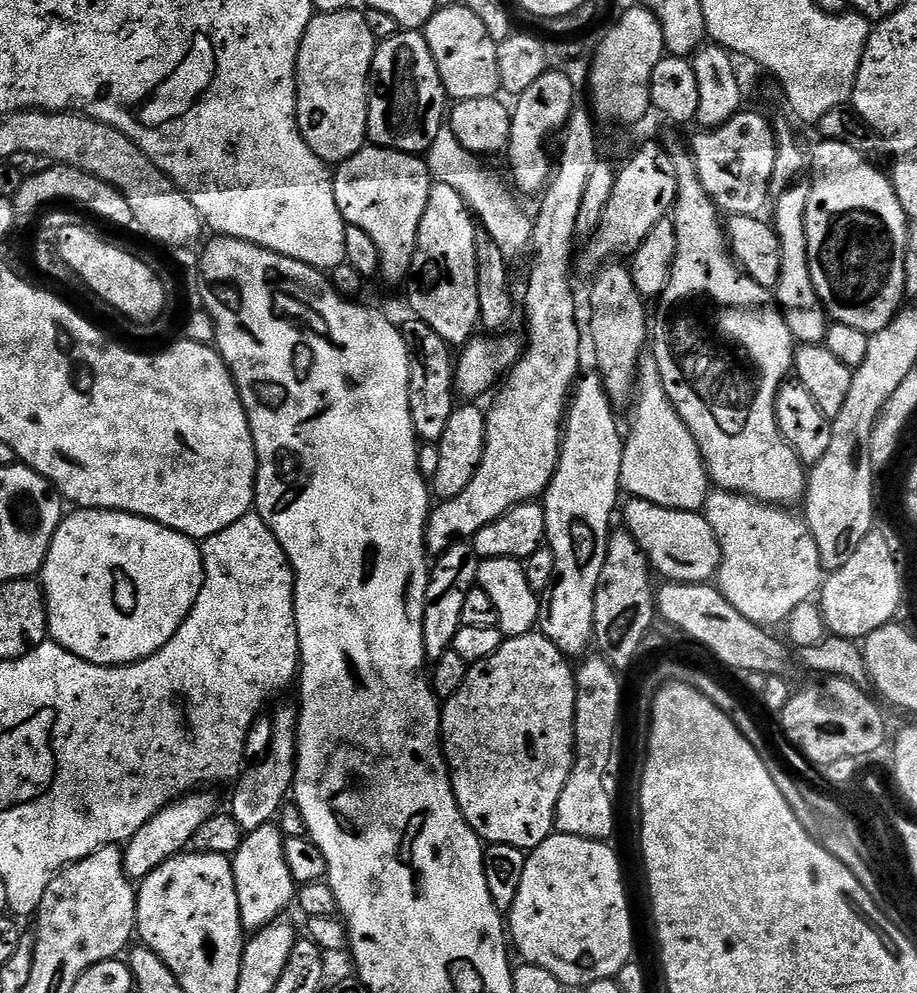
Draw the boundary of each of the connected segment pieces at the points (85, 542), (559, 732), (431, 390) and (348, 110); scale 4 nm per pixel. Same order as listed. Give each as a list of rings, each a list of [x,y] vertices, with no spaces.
[[[85,508],[69,511],[65,515],[64,521],[58,526],[58,530],[50,542],[50,550],[44,559],[43,576],[42,589],[48,612],[47,635],[50,637],[51,643],[70,650],[70,654],[74,654],[91,664],[107,668],[120,668],[123,664],[137,664],[139,660],[150,658],[162,646],[166,646],[166,642],[170,642],[170,638],[174,638],[174,634],[190,614],[190,610],[204,585],[204,553],[197,541],[182,535],[181,532],[175,532],[172,528],[162,526],[158,522],[148,519],[147,516],[132,516],[129,512]]]
[[[533,630],[525,636],[505,639],[494,655],[471,665],[466,674],[466,682],[462,682],[462,686],[449,700],[443,701],[440,731],[452,781],[452,792],[456,796],[460,813],[464,815],[468,825],[480,835],[485,845],[505,844],[531,850],[537,848],[545,838],[553,835],[558,798],[562,794],[562,786],[566,786],[576,757],[576,674],[573,665],[568,664],[571,664],[569,657],[560,652],[558,646],[554,646],[554,642],[541,636],[539,631]]]
[[[409,318],[405,324],[402,324],[406,350],[410,358],[410,418],[414,422],[414,430],[417,437],[424,442],[439,442],[443,432],[446,430],[446,422],[450,422],[450,414],[454,407],[454,352],[453,349],[426,322],[415,318]]]
[[[343,8],[340,12],[322,12],[313,15],[310,26],[306,26],[306,34],[302,38],[302,46],[298,50],[298,66],[296,67],[296,121],[306,146],[310,146],[310,150],[314,150],[314,154],[318,154],[318,158],[322,158],[324,163],[329,166],[338,166],[344,160],[348,160],[354,154],[358,154],[361,148],[365,147],[368,140],[368,90],[378,36],[372,33],[372,28],[368,25],[367,18],[362,13],[356,11],[352,8]]]

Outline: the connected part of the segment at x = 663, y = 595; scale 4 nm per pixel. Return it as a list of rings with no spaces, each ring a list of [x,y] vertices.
[[[664,582],[661,583],[661,588],[657,587],[655,589],[655,611],[658,613],[659,619],[668,624],[672,624],[673,627],[677,629],[680,634],[684,636],[688,635],[690,639],[697,640],[698,643],[701,644],[704,648],[709,648],[710,651],[713,652],[714,655],[717,656],[718,659],[721,660],[722,663],[725,664],[728,668],[737,668],[740,671],[740,674],[747,673],[763,673],[764,676],[781,676],[785,675],[785,671],[788,668],[788,652],[789,649],[785,647],[783,643],[779,644],[778,641],[775,640],[774,637],[771,636],[771,631],[765,630],[761,625],[755,624],[754,622],[750,622],[746,618],[742,618],[742,614],[738,614],[738,610],[734,610],[734,606],[730,606],[730,602],[726,602],[726,598],[721,594],[719,587],[713,586],[711,583],[707,584],[678,584],[675,582]]]

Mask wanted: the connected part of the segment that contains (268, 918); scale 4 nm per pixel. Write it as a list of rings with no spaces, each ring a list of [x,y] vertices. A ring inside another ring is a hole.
[[[275,823],[258,826],[258,830],[247,833],[241,845],[230,856],[234,870],[234,886],[238,894],[238,906],[242,926],[249,933],[259,932],[261,928],[279,919],[283,908],[293,907],[297,899],[298,885],[286,866],[284,853],[285,833],[276,829]]]

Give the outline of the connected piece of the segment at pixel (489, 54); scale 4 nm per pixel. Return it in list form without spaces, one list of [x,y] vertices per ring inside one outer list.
[[[467,6],[441,8],[428,19],[422,31],[436,61],[444,91],[453,101],[493,98],[501,91],[497,43],[491,40],[481,18],[471,9]]]

